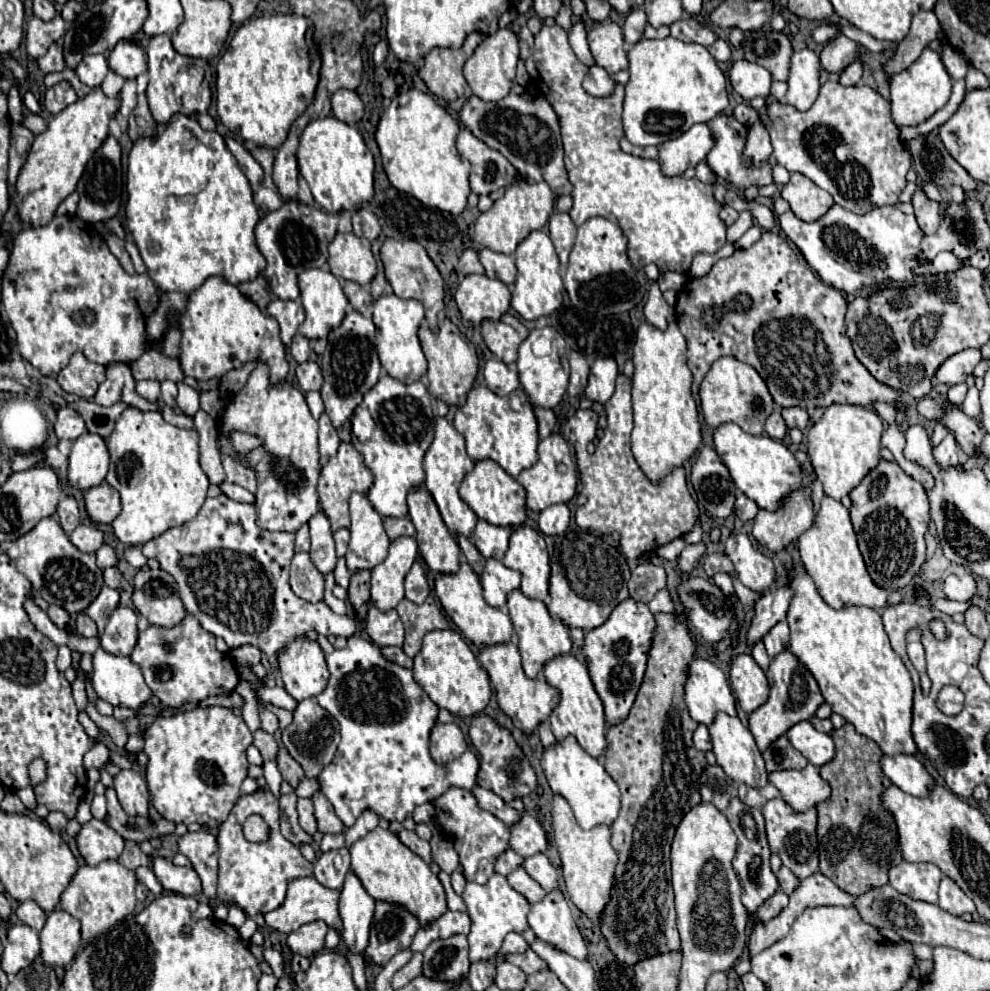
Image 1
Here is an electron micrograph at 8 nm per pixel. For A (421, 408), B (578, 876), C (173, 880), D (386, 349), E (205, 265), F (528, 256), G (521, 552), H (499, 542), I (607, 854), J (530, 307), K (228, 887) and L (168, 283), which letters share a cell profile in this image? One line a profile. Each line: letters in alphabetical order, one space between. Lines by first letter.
A
B I
C
D
E L
F J
G
H
K

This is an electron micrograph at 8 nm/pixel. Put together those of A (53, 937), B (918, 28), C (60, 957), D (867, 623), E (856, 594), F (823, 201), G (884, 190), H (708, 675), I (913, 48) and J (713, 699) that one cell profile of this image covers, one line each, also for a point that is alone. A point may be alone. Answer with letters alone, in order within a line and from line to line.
A C
B I
D
E
F
G
H J

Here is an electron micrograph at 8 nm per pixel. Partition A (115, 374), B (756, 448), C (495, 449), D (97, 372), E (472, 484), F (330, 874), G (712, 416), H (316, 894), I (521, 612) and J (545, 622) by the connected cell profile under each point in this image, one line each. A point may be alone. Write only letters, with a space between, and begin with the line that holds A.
A
B
C
D
E
F
G
H
I J

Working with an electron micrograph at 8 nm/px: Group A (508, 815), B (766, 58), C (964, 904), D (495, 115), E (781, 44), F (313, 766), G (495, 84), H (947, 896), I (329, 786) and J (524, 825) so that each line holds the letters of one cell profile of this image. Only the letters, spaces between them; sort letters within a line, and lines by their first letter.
A
B E
C H
D
F
G
I
J

